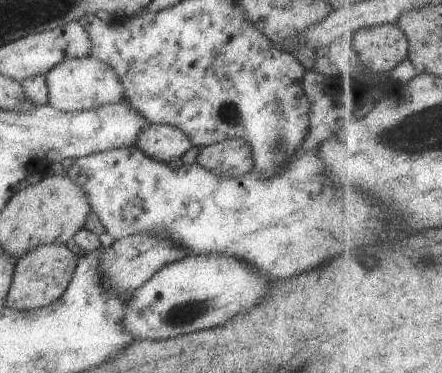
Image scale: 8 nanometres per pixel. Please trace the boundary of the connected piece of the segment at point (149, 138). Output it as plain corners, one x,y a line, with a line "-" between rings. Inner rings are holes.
150,123
140,130
135,146
152,159
178,163
193,145
182,130

